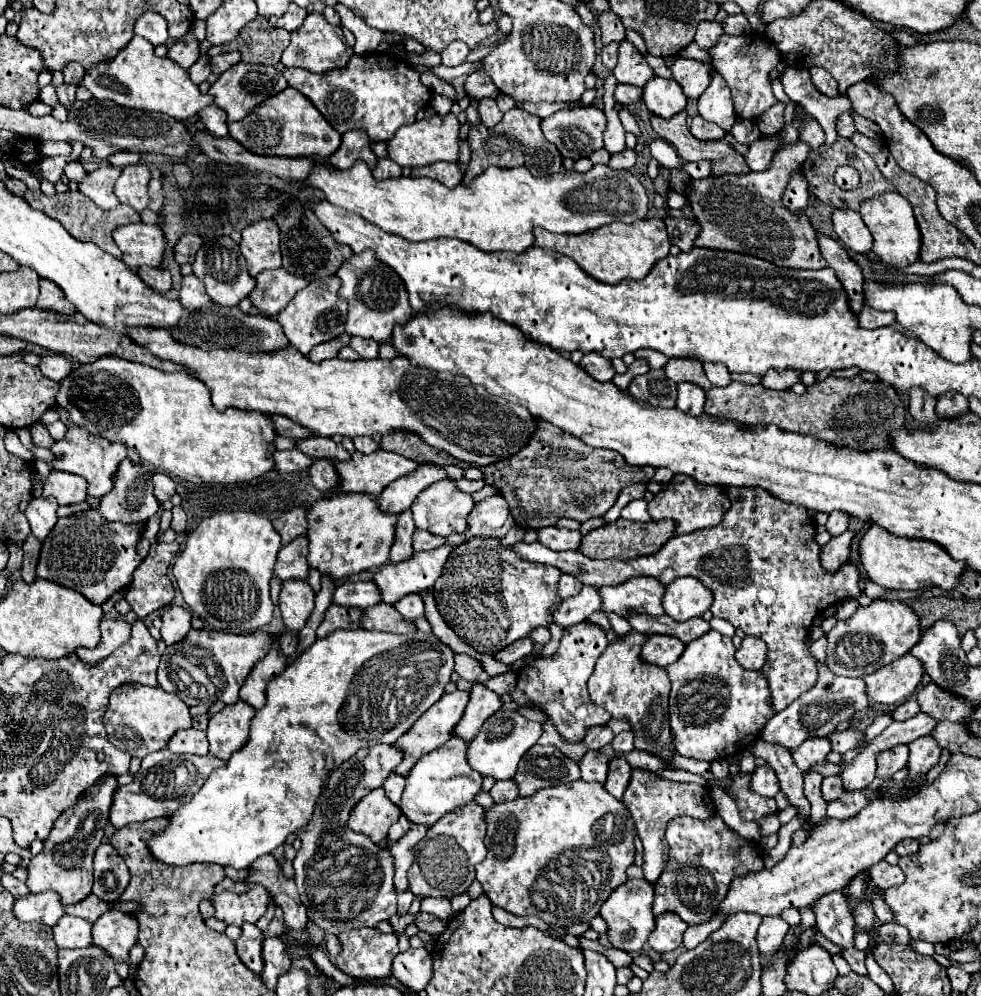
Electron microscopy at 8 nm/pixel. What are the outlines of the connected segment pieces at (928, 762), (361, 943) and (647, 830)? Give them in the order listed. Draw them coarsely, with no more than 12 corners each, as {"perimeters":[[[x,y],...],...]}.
{"perimeters":[[[929,736],[909,744],[907,784],[887,788],[889,798],[909,798],[919,778],[937,766],[941,748]],[[345,932],[335,958],[357,978],[391,976],[395,934]],[[633,770],[625,790],[643,840],[643,872],[665,868],[665,828],[673,816],[707,820],[711,790]]]}

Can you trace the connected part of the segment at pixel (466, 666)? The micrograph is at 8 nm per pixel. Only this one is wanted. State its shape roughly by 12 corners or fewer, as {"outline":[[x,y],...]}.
{"outline":[[455,654],[455,672],[471,684],[489,680],[487,672],[465,654]]}

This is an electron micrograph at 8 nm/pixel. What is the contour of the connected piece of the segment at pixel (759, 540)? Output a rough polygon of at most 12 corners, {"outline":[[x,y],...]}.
{"outline":[[725,488],[719,526],[633,560],[509,546],[583,586],[693,576],[769,648],[773,710],[815,686],[805,640],[861,594],[807,508]]}

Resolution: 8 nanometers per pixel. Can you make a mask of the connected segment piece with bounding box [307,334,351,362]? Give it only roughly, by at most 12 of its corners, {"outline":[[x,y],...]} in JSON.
{"outline":[[349,334],[317,344],[307,354],[311,362],[335,358],[349,344]]}

